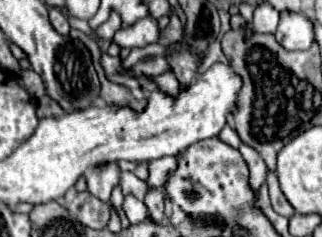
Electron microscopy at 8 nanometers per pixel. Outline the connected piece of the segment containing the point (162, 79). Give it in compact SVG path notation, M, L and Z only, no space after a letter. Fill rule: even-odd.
M164 72L164 74L158 74L158 76L136 76L136 78L138 78L138 80L150 78L150 80L156 82L156 86L162 88L164 92L168 92L168 94L178 94L178 80L176 80L174 74L170 74L170 72Z

